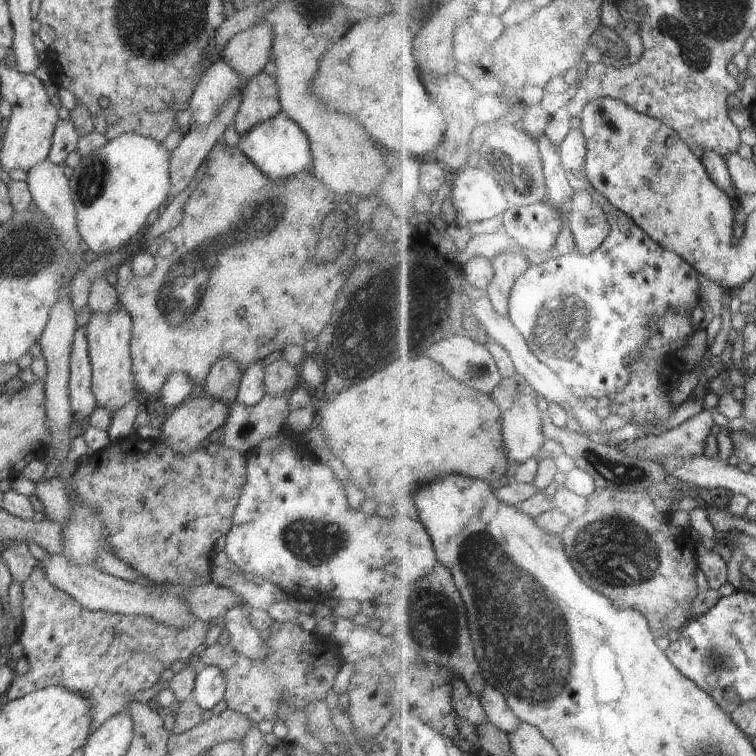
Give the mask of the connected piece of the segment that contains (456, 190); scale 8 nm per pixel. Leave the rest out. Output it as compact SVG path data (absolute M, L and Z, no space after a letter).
M470 164L457 173L456 180L449 189L453 194L452 200L456 212L462 222L484 222L498 214L505 214L512 206L503 184L500 184L496 177L486 174L484 168L470 168Z

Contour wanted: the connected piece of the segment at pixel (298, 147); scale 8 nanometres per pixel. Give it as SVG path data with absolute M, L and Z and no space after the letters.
M282 112L250 128L240 137L238 148L273 181L287 179L304 171L314 174L306 133Z

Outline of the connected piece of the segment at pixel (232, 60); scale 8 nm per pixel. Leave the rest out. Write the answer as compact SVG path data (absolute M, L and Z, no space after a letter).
M258 22L253 27L237 32L221 52L220 60L241 77L241 86L258 73L264 71L269 61L273 32L267 23Z

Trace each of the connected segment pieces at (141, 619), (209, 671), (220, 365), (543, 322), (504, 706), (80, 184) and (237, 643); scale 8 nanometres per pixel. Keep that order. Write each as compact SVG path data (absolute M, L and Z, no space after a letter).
M41 565L34 567L32 574L21 582L22 623L17 628L16 643L22 646L23 656L28 659L29 669L24 674L14 672L8 690L3 694L8 701L20 698L47 686L61 686L79 692L92 705L91 734L105 720L120 711L128 713L129 702L141 699L149 691L164 670L180 660L189 662L198 646L205 642L210 623L202 620L192 621L185 627L175 627L159 623L151 616L112 614L104 611L91 611L84 608L72 595L56 588L46 580Z
M205 665L196 675L193 698L204 710L210 710L223 700L226 687L224 673L217 666Z
M224 358L224 360L212 365L206 377L204 388L208 396L230 406L237 400L241 376L238 364L232 362L230 358Z
M610 201L603 209L611 226L604 244L588 256L580 252L557 254L556 258L543 264L532 264L511 292L510 317L536 356L558 374L564 386L576 391L580 397L593 396L606 402L610 397L624 392L624 388L631 383L632 364L644 358L644 352L648 350L660 322L672 312L693 311L701 301L703 286L699 269L680 253L664 248L634 217Z
M488 684L481 694L481 701L486 707L490 722L509 734L516 732L522 719L512 710L507 696L494 685Z
M120 133L94 152L82 156L78 165L73 168L69 185L77 212L79 233L86 249L99 256L126 246L128 240L136 236L142 230L142 226L147 224L147 216L151 212L162 210L170 200L170 157L171 152L160 141L136 133Z
M248 604L246 608L240 606L230 607L220 621L230 635L230 644L237 653L249 659L265 659L267 655L266 642L258 637L259 631L250 626L248 614L252 610Z

